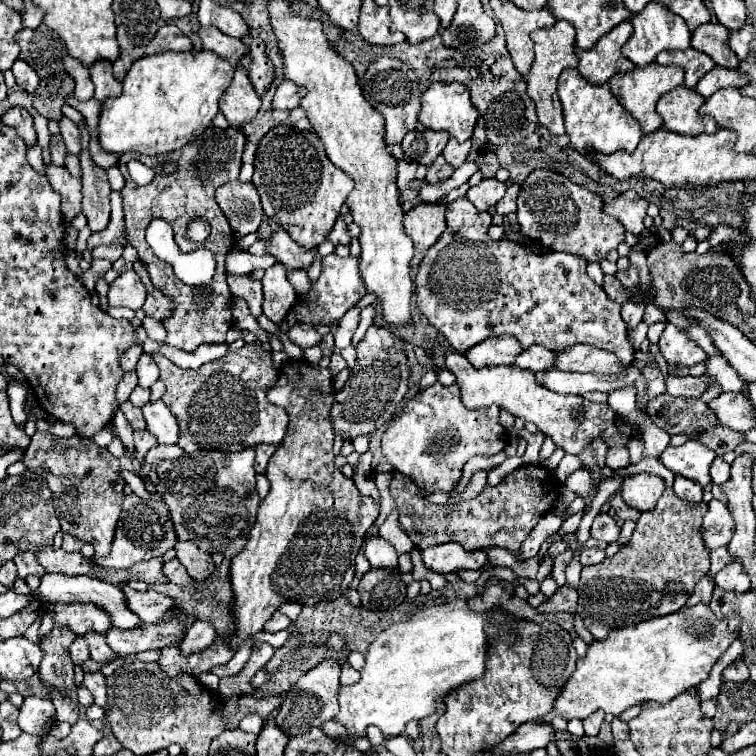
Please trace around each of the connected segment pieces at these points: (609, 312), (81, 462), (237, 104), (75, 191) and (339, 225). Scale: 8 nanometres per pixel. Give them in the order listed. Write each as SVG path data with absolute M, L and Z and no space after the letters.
M467 198L447 202L445 216L447 228L423 258L415 278L415 286L417 308L457 352L467 352L469 348L473 348L489 336L511 334L521 342L523 348L539 344L557 352L569 348L571 344L591 344L617 354L617 358L625 366L633 362L633 348L627 340L627 328L621 318L621 306L607 300L603 288L587 276L587 262L581 256L567 252L535 254L511 240L489 240L487 230L491 226L491 214L477 212Z
M35 432L25 450L23 464L49 482L61 530L93 544L97 556L107 556L125 498L119 460L109 454L107 448L97 446L93 440L81 438L79 434L57 438L49 432Z
M237 66L233 82L227 88L227 92L221 96L219 106L221 106L223 116L229 120L229 124L233 128L241 128L257 116L261 98L257 96L257 92L247 76L247 70L243 70L241 66Z
M47 166L47 178L55 192L61 194L63 220L69 224L81 214L81 180L73 178L63 166Z
M337 218L335 226L333 226L331 234L329 234L329 240L331 240L335 246L337 246L337 244L349 244L349 242L351 242L351 236L349 236L349 230L347 230L347 224L345 224L341 218Z

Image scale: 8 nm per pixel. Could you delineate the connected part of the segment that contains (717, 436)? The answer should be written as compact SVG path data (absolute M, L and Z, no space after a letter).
M665 392L663 396L657 396L655 400L649 402L647 414L651 416L651 420L659 428L663 428L669 434L687 434L691 438L699 438L699 442L703 442L707 448L715 450L717 456L733 452L735 446L745 440L743 432L735 432L733 428L727 428L727 426L719 424L715 412L711 412L711 408L699 398L675 398L675 396Z

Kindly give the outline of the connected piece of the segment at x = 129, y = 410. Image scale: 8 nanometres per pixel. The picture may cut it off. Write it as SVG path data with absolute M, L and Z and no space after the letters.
M123 402L119 408L121 408L121 412L125 414L125 418L127 418L127 422L131 424L133 430L147 430L147 424L145 424L145 418L143 418L141 408L135 408L135 406L129 404L129 402Z

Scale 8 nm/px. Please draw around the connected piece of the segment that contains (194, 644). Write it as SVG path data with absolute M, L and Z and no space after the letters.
M197 620L185 634L183 642L181 642L181 654L189 656L193 652L201 652L203 648L207 648L213 640L217 638L217 632L213 628L211 622L207 620Z

